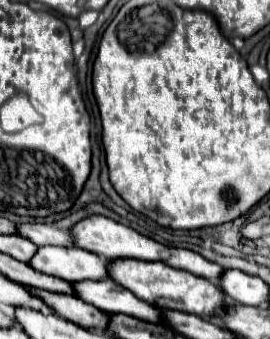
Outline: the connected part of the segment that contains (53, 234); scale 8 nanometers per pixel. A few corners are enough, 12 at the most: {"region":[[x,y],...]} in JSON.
{"region":[[46,223],[16,225],[34,245],[72,245],[68,231]]}

